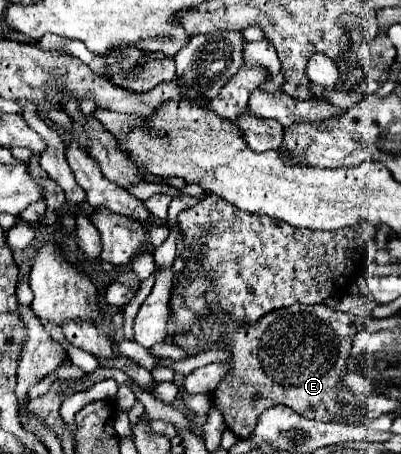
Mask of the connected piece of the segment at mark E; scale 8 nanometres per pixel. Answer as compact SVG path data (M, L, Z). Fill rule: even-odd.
M293 304L289 308L275 310L271 314L261 316L261 320L257 320L257 324L233 324L233 320L229 320L229 316L225 316L225 312L217 312L217 314L209 312L209 316L201 316L199 326L193 328L193 332L175 334L173 340L179 348L187 350L189 354L193 354L193 350L197 350L197 346L209 346L211 342L223 342L227 346L225 350L231 354L227 364L231 364L231 370L213 390L211 402L215 408L219 408L223 412L227 428L237 438L249 438L257 426L259 416L277 404L285 404L305 418L317 418L315 421L325 420L325 418L331 420L327 422L338 419L343 424L345 420L341 419L339 412L341 412L341 407L351 403L350 398L353 398L343 382L343 376L347 372L347 358L349 358L349 352L353 346L353 338L361 328L363 328L363 318L359 318L355 314L331 310L327 304L317 304L317 306ZM265 334L267 334L267 370L259 356Z

